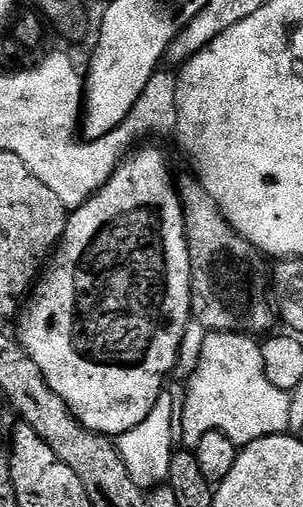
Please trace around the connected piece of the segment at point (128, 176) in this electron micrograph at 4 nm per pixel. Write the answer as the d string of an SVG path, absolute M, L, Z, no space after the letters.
M147 146L144 150L138 150L128 153L107 178L106 184L88 202L70 211L63 239L55 247L49 265L42 271L41 277L36 281L17 315L17 341L25 348L33 364L41 368L49 388L53 388L53 392L57 392L61 400L65 400L65 404L82 426L108 436L118 436L129 432L129 428L137 428L137 424L141 424L141 420L145 420L145 416L153 412L153 404L157 404L159 397L165 393L163 381L179 358L179 349L182 348L183 337L187 334L187 322L192 321L191 265L185 236L183 205L179 203L177 182L173 174L171 178L171 166L167 163L166 156L157 147Z

